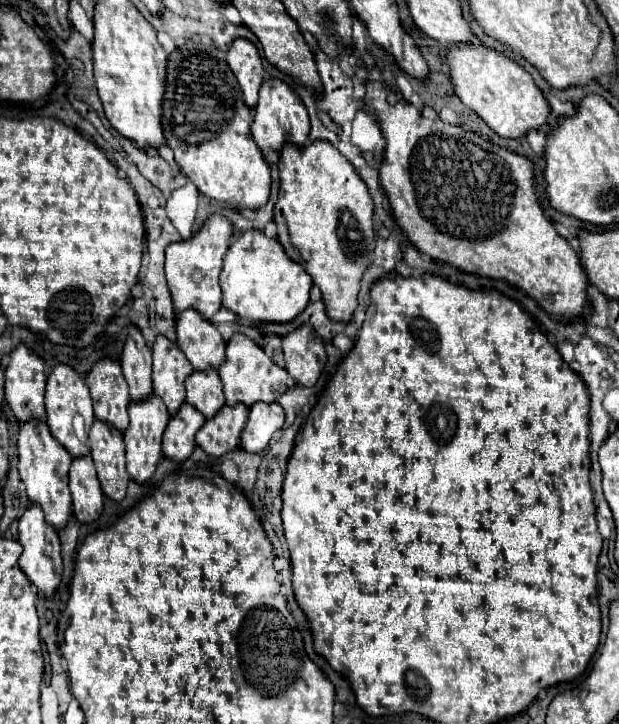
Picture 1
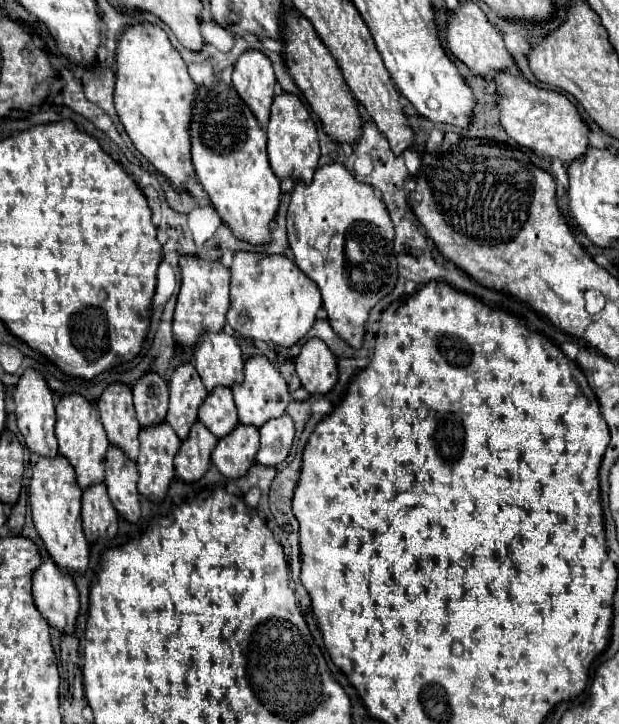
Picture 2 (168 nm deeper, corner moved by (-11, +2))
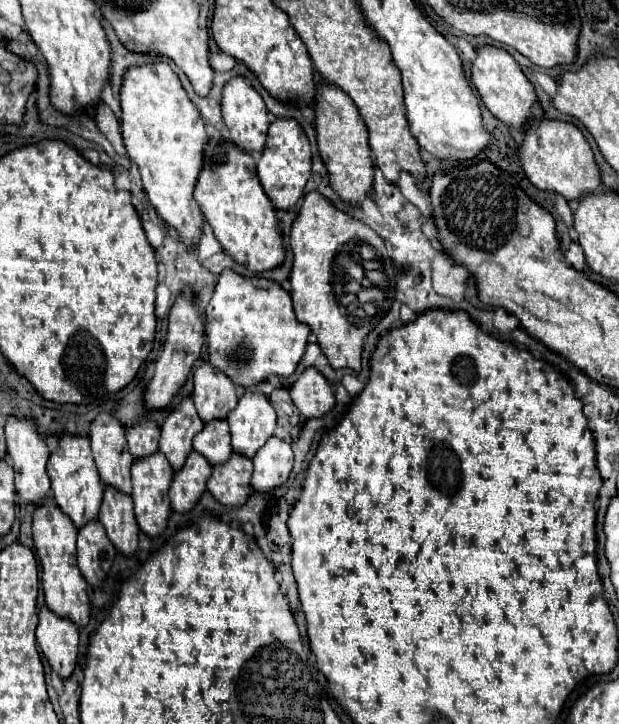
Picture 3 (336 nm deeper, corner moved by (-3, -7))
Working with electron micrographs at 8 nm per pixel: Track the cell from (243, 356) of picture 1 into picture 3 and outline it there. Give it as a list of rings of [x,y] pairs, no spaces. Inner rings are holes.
[[[245,392],[231,414],[227,414],[231,428],[231,444],[239,454],[253,454],[273,436],[275,430],[275,408],[265,394]]]

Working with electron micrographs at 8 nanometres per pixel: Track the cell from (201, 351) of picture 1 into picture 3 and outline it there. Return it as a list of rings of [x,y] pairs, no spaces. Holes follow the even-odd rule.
[[[207,358],[193,370],[193,402],[203,422],[225,418],[237,406],[237,388],[225,374],[219,374]]]

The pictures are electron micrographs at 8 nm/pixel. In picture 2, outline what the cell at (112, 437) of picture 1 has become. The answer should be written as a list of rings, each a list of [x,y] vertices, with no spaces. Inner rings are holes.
[[[109,447],[105,473],[107,473],[105,485],[113,507],[125,521],[137,523],[141,517],[137,491],[137,465],[129,457],[125,457],[121,449]]]

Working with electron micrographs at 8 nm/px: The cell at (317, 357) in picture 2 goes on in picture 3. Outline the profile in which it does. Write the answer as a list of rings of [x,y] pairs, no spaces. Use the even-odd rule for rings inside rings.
[[[303,370],[289,392],[303,418],[319,418],[335,406],[335,394],[319,370]]]

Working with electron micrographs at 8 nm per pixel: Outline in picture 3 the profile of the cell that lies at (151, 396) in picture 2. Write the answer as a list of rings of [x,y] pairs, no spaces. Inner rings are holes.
[[[141,418],[137,424],[131,424],[127,428],[127,442],[133,458],[143,458],[157,452],[157,444],[159,444],[157,422],[151,418]]]

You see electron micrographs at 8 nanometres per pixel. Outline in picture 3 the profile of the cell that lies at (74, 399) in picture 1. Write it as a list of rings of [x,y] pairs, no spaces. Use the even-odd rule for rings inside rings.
[[[69,432],[59,434],[59,446],[57,450],[49,456],[47,462],[47,472],[51,478],[51,490],[55,494],[57,506],[67,512],[71,522],[81,528],[89,520],[97,518],[101,498],[103,498],[103,484],[89,448],[89,438],[87,436],[73,436]]]

